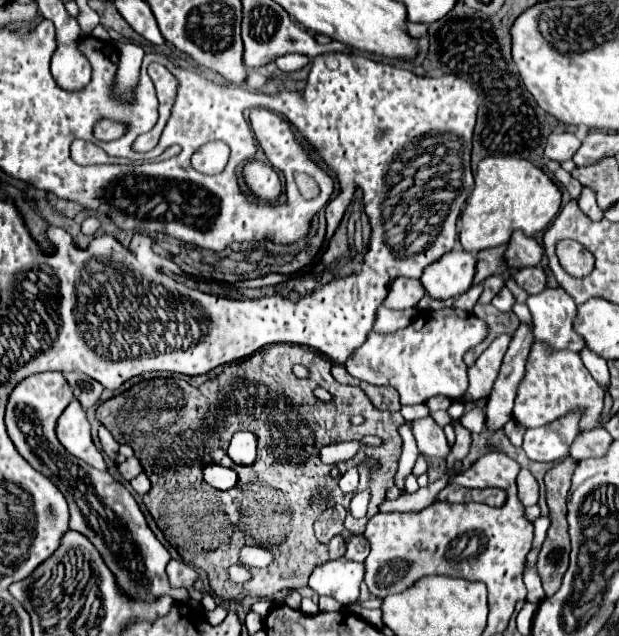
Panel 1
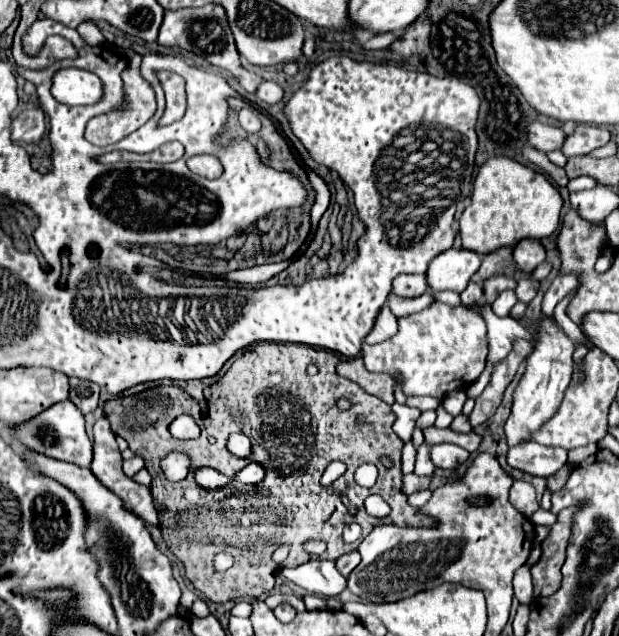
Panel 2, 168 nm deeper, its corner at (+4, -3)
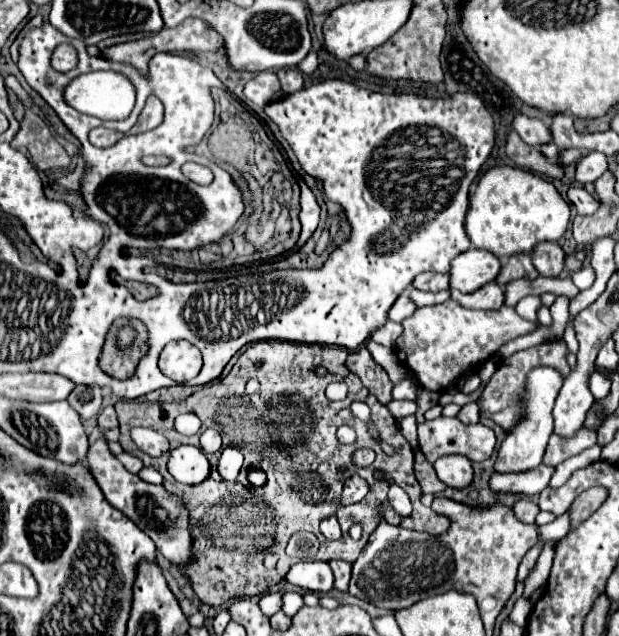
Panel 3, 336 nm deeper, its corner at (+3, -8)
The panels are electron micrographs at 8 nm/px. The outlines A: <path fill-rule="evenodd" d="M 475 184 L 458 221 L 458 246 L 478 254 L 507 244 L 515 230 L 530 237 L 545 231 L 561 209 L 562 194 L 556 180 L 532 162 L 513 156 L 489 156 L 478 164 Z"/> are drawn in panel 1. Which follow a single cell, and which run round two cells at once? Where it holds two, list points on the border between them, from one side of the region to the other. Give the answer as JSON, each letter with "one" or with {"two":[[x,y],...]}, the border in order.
{"A":"one"}

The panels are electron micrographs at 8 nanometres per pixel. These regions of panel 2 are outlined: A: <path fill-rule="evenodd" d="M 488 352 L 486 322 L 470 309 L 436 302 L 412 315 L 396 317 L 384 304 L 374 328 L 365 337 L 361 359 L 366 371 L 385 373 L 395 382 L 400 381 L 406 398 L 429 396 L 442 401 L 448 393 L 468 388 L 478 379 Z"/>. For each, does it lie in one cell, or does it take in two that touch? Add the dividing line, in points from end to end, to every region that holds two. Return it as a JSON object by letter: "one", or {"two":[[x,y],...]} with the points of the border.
{"A":{"two":[[399,317],[398,327],[394,334],[377,343],[364,341]]}}

